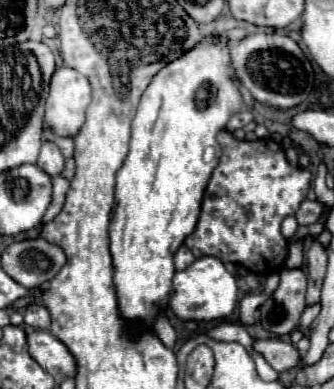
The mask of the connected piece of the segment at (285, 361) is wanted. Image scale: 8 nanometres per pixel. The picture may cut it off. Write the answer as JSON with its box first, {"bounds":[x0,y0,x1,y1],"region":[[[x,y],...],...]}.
{"bounds":[253,339,299,371],"region":[[[263,339],[253,343],[253,351],[259,353],[275,371],[285,371],[299,365],[299,351],[295,345],[281,339]]]}

